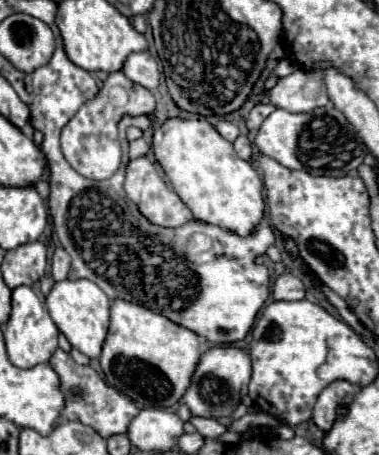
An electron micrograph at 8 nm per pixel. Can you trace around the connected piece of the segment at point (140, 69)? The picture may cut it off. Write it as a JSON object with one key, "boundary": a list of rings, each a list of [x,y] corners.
{"boundary":[[[141,51],[141,53],[131,53],[123,65],[123,73],[143,85],[145,89],[153,91],[159,85],[159,73],[157,73],[157,61],[151,57],[149,51]]]}

